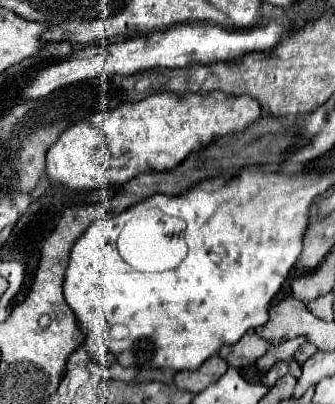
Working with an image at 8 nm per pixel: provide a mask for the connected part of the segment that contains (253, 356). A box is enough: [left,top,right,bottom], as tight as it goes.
[223,332,267,368]

